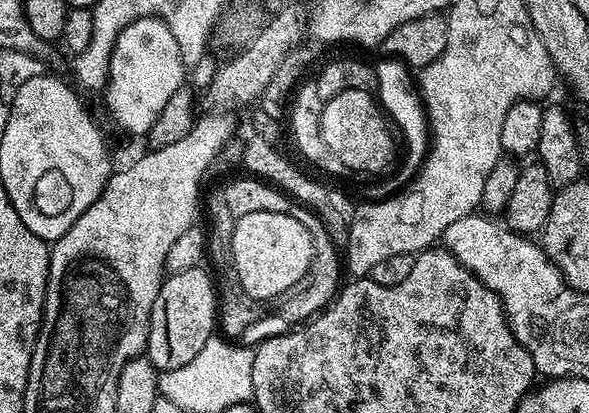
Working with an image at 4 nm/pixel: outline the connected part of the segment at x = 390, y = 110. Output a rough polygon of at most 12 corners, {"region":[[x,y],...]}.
{"region":[[374,65],[375,94],[407,152],[397,174],[372,181],[380,201],[407,186],[431,144],[428,115],[408,66]]}

